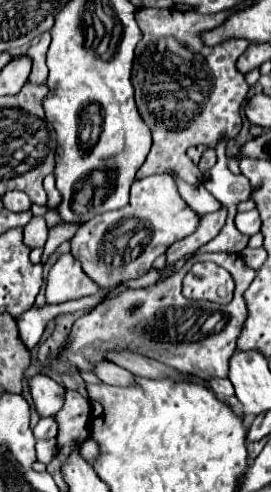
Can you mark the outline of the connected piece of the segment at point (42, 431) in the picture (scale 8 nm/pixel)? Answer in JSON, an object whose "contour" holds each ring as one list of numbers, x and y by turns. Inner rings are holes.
{"contour":[[40,418,40,422,34,428,36,440,50,440,56,438,56,434,58,434,58,424,54,418]]}

